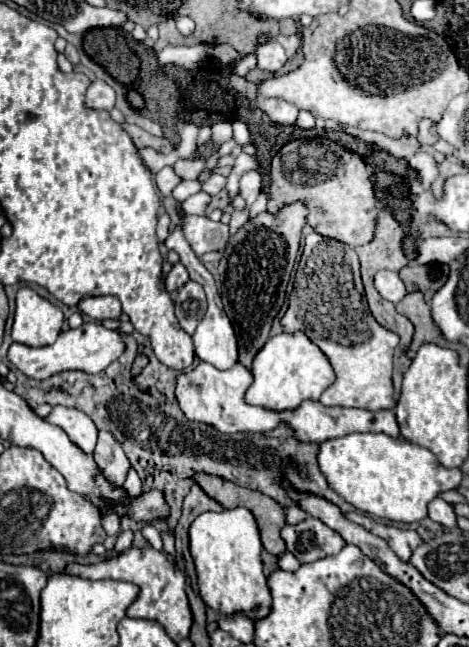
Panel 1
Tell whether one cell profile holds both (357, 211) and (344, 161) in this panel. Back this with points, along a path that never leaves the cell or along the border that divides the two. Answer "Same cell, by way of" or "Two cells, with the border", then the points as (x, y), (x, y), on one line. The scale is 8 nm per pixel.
Same cell, by way of (353, 192)

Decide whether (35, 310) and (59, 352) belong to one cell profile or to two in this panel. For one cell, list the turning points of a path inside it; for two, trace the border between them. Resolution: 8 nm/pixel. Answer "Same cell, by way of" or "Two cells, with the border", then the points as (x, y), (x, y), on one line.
Two cells, with the border (13, 342), (23, 343), (24, 345), (28, 345), (28, 347), (46, 347), (46, 345), (53, 345), (63, 330)

